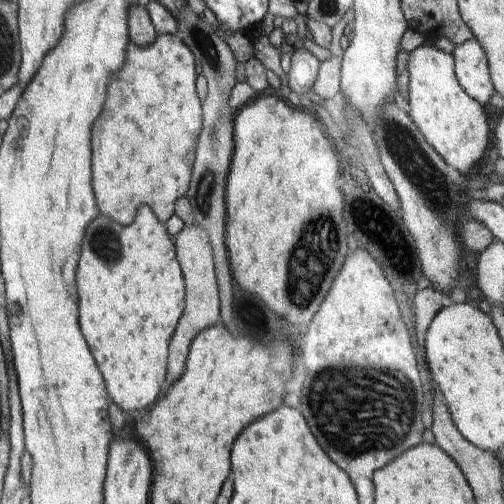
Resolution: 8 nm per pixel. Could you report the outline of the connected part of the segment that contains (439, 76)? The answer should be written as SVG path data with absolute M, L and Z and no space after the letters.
M426 40L412 52L407 60L409 72L408 116L418 127L428 144L457 170L458 178L466 179L474 167L482 163L488 148L490 128L484 108L460 86L455 75L454 57L434 46L434 41Z

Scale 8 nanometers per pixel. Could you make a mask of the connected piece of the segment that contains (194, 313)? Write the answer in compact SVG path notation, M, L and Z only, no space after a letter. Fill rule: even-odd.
M200 225L185 226L173 241L175 255L181 268L185 284L185 307L176 325L169 344L166 386L170 386L182 376L186 359L194 337L204 329L222 323L219 286L215 273L214 253L207 230Z

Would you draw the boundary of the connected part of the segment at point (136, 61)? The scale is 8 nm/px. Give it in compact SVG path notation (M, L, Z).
M157 35L157 39L147 47L139 47L132 42L128 42L124 66L112 76L108 82L108 96L104 104L104 112L98 116L96 124L92 126L92 174L94 174L94 196L98 202L100 214L112 218L122 227L127 227L134 222L135 214L140 205L149 206L156 215L156 218L166 226L168 219L175 214L175 202L180 197L186 197L191 181L191 172L194 164L194 150L198 142L199 134L203 129L203 106L196 90L195 56L192 51L176 35Z

